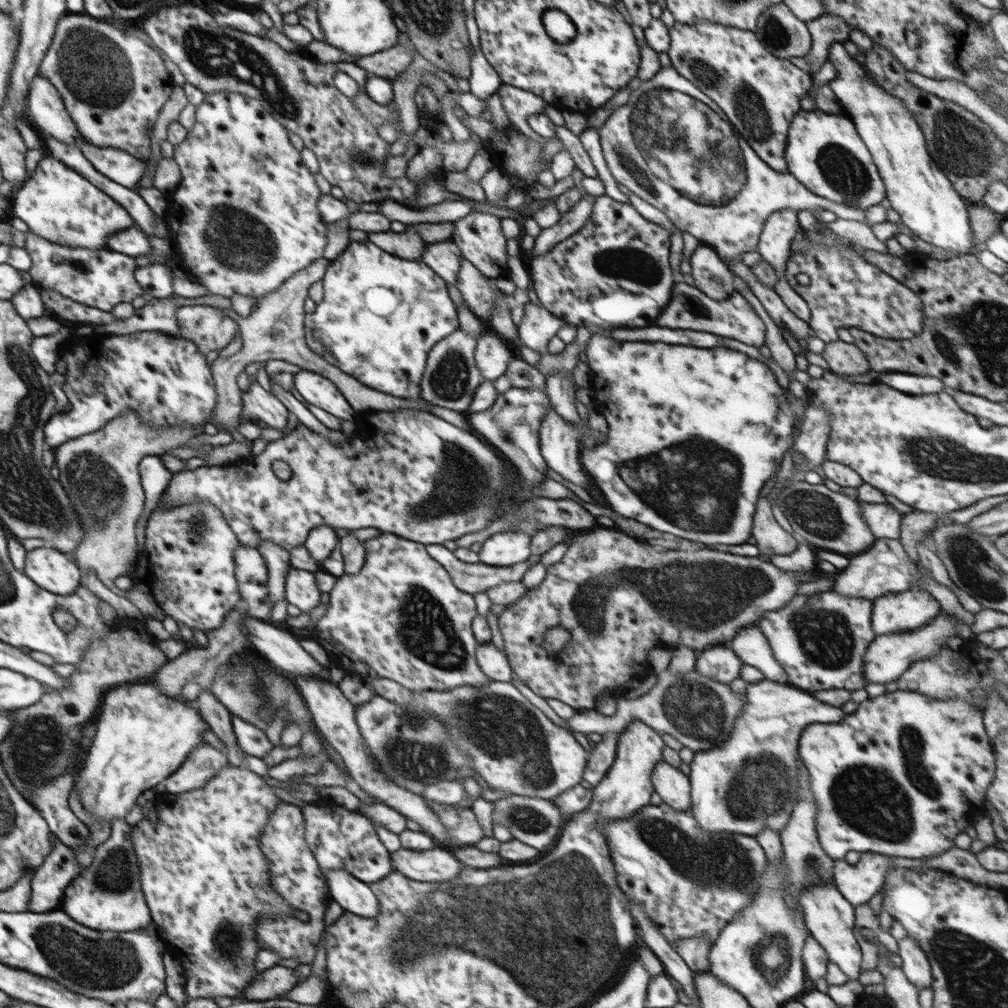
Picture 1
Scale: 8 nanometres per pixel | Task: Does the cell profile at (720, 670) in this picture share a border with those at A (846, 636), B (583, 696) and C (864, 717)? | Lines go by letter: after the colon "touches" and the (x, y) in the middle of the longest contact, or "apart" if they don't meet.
A: apart
B: touches (710, 645)
C: apart

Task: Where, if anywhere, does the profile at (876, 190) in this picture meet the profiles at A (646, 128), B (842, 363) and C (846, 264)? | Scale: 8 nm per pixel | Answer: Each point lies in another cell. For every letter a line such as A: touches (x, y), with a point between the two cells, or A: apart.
A: touches (823, 197)
B: apart
C: apart

